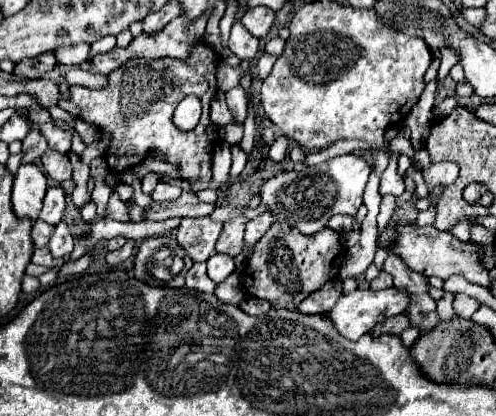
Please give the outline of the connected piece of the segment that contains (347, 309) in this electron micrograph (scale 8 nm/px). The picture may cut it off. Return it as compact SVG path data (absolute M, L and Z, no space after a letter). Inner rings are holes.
M385 288L385 290L379 290L379 292L355 290L351 294L343 294L337 300L335 308L331 312L327 312L327 318L333 322L335 330L341 336L345 336L349 340L359 340L363 334L371 332L381 320L405 312L405 302L409 302L409 294L405 294L405 292L397 290L397 288Z

